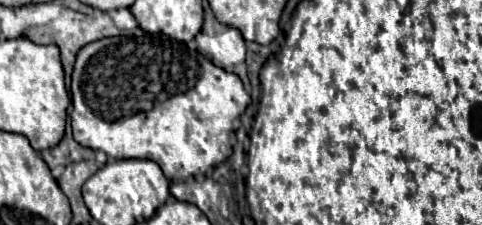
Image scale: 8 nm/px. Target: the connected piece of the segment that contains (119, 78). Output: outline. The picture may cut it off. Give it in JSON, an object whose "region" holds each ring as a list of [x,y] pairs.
{"region":[[[166,35],[142,37],[106,37],[80,49],[72,73],[72,115],[74,139],[88,149],[104,151],[114,159],[150,159],[156,161],[170,181],[206,173],[232,155],[230,135],[234,121],[250,105],[238,75],[216,67],[196,51],[194,41],[182,43]]]}

